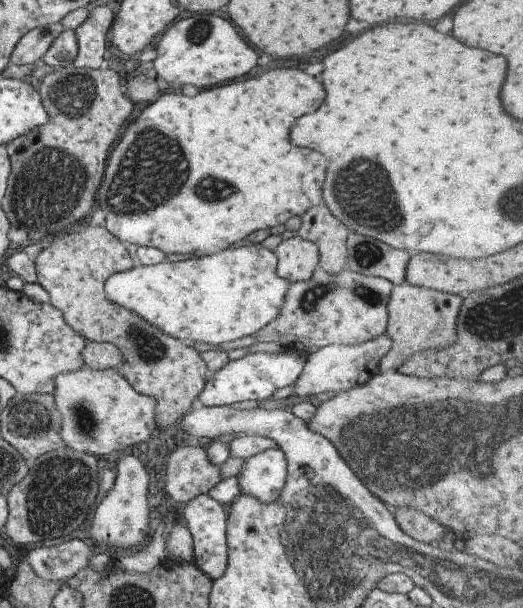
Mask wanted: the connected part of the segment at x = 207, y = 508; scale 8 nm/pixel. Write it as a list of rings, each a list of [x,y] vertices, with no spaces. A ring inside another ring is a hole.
[[[202,494],[185,503],[181,516],[192,538],[191,562],[206,574],[211,581],[218,579],[226,569],[226,515],[223,504],[215,501],[206,494]]]

